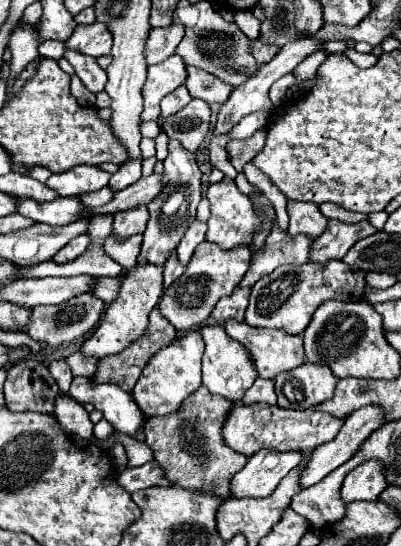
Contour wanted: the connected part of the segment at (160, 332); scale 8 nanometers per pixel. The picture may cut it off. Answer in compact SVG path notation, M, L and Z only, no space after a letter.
M158 307L148 319L150 323L140 339L130 343L124 351L100 359L98 373L94 375L96 383L110 381L120 385L124 391L132 391L148 359L176 337L176 329L158 313Z

